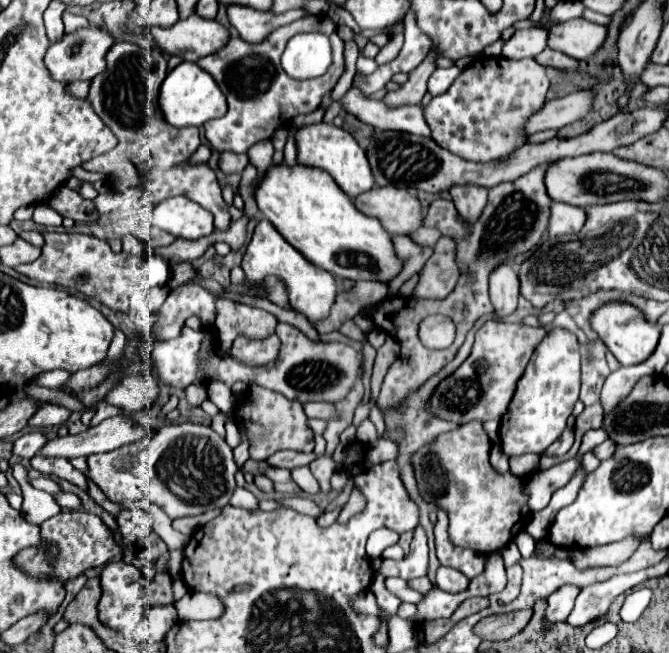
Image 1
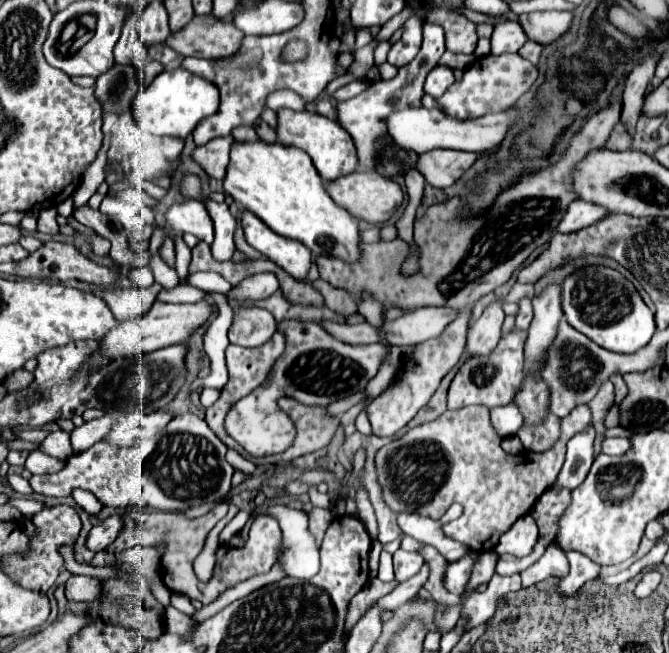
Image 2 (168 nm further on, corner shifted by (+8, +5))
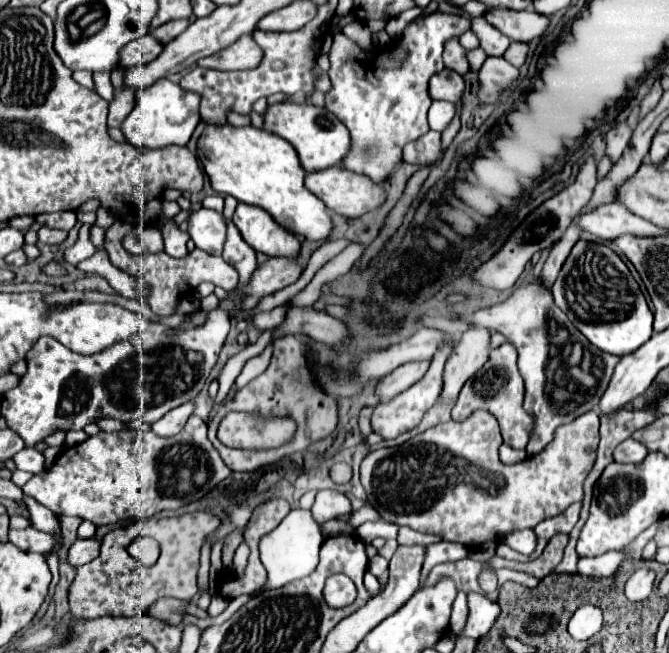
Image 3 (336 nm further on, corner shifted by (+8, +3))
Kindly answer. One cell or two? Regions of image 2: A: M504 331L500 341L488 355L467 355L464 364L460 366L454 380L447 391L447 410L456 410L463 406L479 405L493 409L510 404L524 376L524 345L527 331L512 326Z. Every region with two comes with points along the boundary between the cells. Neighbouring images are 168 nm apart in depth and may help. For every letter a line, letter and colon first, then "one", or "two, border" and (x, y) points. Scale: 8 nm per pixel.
A: one

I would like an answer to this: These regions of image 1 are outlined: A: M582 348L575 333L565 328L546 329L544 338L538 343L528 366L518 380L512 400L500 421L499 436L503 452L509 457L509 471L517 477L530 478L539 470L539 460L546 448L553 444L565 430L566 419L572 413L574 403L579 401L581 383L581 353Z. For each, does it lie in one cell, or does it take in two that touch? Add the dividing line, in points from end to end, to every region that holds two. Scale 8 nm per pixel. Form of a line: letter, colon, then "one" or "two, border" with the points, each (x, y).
A: two, border (540, 456), (536, 453), (525, 453), (509, 457)

